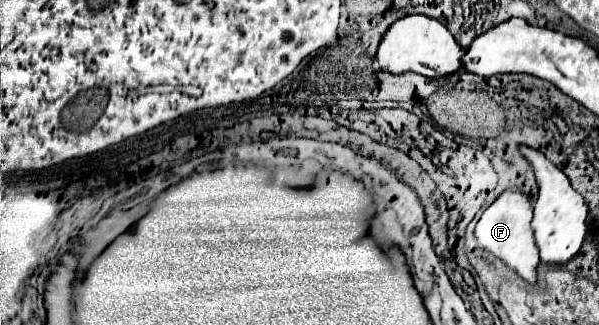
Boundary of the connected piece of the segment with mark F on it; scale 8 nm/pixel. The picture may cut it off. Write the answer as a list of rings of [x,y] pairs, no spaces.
[[[509,188],[483,212],[481,220],[475,226],[475,238],[483,250],[499,258],[519,278],[523,278],[529,284],[535,284],[541,258],[539,258],[539,248],[535,244],[531,220],[533,220],[531,200],[517,188]]]

